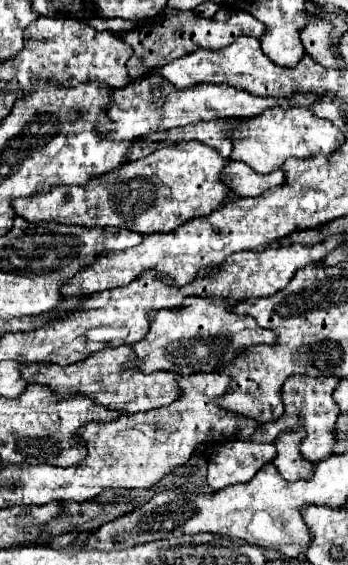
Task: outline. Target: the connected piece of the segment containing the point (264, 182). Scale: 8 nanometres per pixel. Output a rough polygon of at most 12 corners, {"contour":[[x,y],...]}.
{"contour":[[244,162],[224,168],[240,196],[260,196],[286,182],[284,170],[258,174]]}

